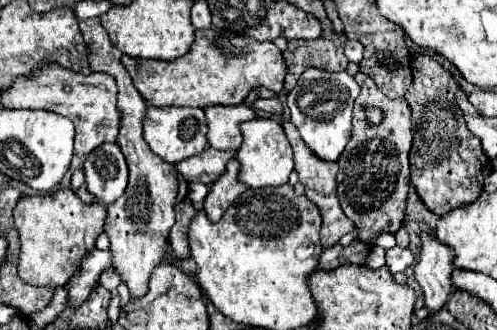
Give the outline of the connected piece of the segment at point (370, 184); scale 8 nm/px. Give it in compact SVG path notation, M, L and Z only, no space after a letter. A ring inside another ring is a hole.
M357 73L355 81L361 87L359 97L353 105L353 133L339 157L337 173L337 195L343 213L355 221L355 227L363 227L363 235L357 241L373 247L371 239L379 231L393 231L393 235L403 225L407 193L409 193L409 151L413 145L413 121L411 109L403 97L389 99L383 95L371 77ZM367 107L377 107L383 111L383 121L371 125L367 119Z

